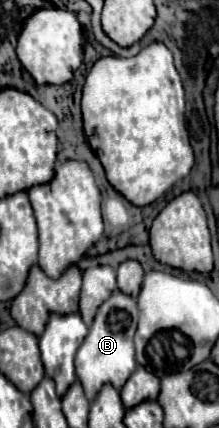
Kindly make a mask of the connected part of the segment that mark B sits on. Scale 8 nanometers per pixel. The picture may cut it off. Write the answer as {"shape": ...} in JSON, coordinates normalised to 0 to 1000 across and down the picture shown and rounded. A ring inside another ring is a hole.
{"shape":[[[525,675],[516,689],[452,717],[434,750],[342,829],[342,871],[406,937],[443,928],[479,895],[507,895],[525,909],[553,909],[553,900],[571,900],[571,890],[616,867],[626,857],[607,801],[616,769],[626,769],[626,703]]]}

